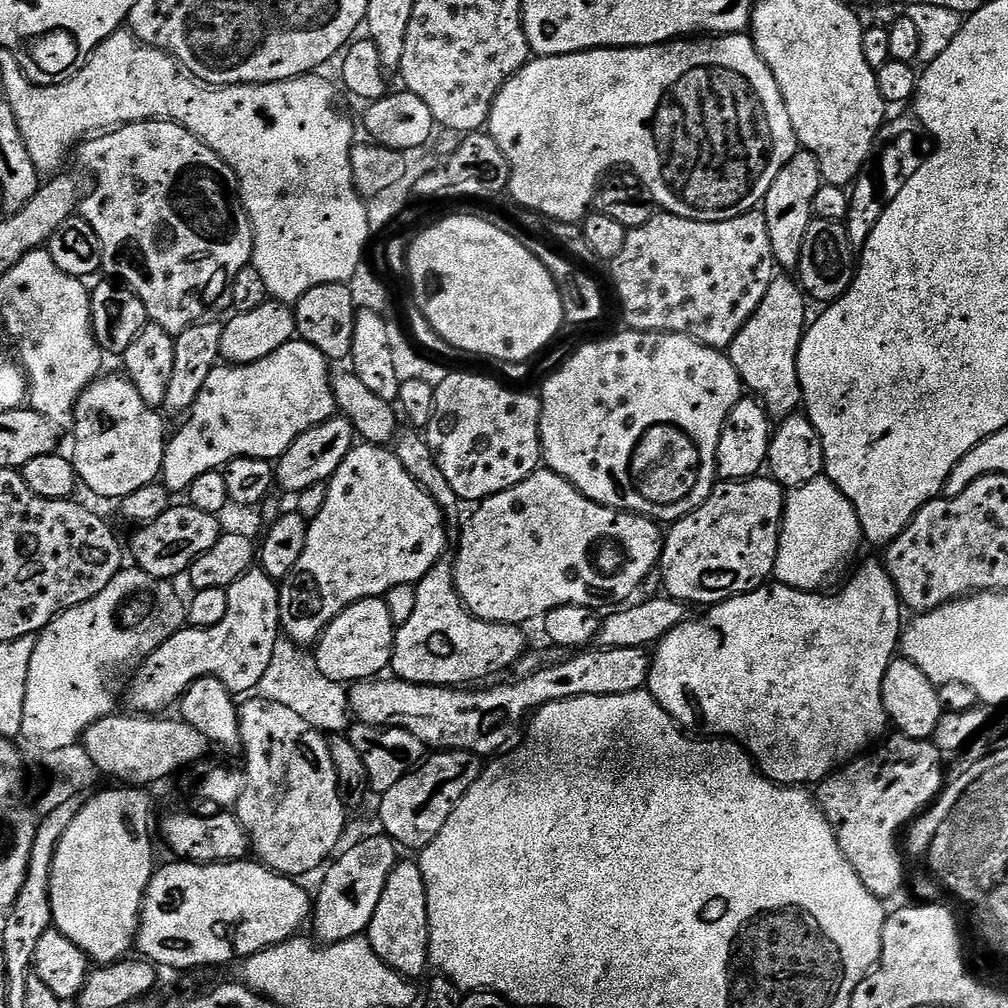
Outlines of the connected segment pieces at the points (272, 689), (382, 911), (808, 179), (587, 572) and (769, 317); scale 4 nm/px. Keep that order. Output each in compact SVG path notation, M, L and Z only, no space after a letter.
M282 636L275 643L274 655L270 660L269 669L263 674L260 696L263 700L278 702L287 706L298 717L305 719L310 726L329 735L345 733L350 726L351 711L348 706L347 687L336 683L322 674L317 668L315 659L302 656L299 645L288 637Z
M401 859L394 866L386 880L386 890L382 890L382 898L378 898L378 910L374 910L374 918L370 918L366 938L374 954L378 954L378 958L382 958L382 962L386 962L386 966L393 968L399 976L416 982L424 971L429 971L426 882L415 859Z
M797 150L790 158L790 162L786 162L782 170L778 170L778 178L774 178L774 186L770 186L766 194L762 211L766 218L766 230L770 230L772 253L781 269L796 270L800 267L802 242L806 242L806 230L814 219L814 194L818 194L821 183L818 162L814 154Z
M537 470L531 472L518 486L510 490L502 490L502 494L494 494L489 500L479 501L476 513L463 525L464 533L460 536L460 549L454 555L454 571L456 574L456 592L460 596L465 608L477 616L479 620L489 620L491 624L527 625L527 620L539 621L548 612L558 610L559 607L586 607L602 610L607 604L620 606L631 601L636 591L644 584L648 575L657 571L660 554L664 551L662 528L657 521L649 520L647 516L640 516L636 512L620 512L616 508L607 508L593 500L587 500L580 491L566 478L551 470Z
M777 275L756 313L746 322L746 326L742 326L742 330L738 330L738 338L734 338L726 350L747 391L749 388L752 391L749 393L763 404L773 418L793 415L802 404L796 359L809 316L804 305L804 289L788 276L791 275Z

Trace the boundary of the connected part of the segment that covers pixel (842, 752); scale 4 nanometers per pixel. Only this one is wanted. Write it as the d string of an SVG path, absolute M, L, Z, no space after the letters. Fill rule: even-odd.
M879 559L864 565L837 596L823 596L824 594L820 590L803 592L800 588L769 582L752 592L723 600L721 604L711 605L705 611L708 613L701 620L685 619L684 623L670 630L670 634L663 636L659 644L655 645L651 653L652 666L646 685L647 691L651 692L652 697L670 713L681 729L689 730L688 728L696 728L701 724L704 727L705 737L735 740L747 755L749 752L753 756L749 757L754 761L765 781L777 786L819 785L833 772L839 772L844 765L851 764L853 760L865 755L885 735L883 732L889 731L890 721L882 702L882 678L886 678L886 670L892 665L902 644L900 595L890 574Z

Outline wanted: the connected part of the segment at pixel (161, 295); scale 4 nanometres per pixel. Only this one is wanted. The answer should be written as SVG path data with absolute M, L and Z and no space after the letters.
M143 120L133 124L124 124L121 128L111 129L103 134L97 134L79 145L78 156L80 152L80 164L84 168L89 168L96 175L96 185L92 188L92 193L85 195L80 201L78 209L79 215L84 217L90 226L94 226L94 234L102 242L102 262L103 271L109 272L109 277L123 282L131 288L134 295L146 306L146 314L151 323L162 326L174 337L180 336L182 330L186 330L195 324L205 323L212 312L212 307L220 299L229 295L234 278L238 270L249 267L252 263L252 223L248 220L248 215L244 209L244 203L240 200L240 183L236 180L234 170L210 146L198 139L190 130L178 126L169 120Z

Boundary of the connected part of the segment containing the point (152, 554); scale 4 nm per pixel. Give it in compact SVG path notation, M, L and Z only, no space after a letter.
M181 502L177 506L169 506L154 522L137 527L132 536L132 556L135 567L140 568L147 576L151 576L153 581L168 582L173 578L171 576L183 577L192 564L222 534L221 521L215 516L205 514L203 510L193 508L187 502Z

